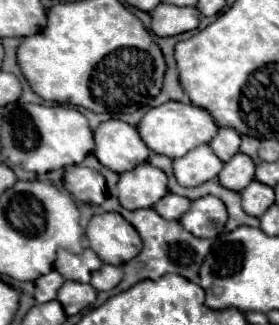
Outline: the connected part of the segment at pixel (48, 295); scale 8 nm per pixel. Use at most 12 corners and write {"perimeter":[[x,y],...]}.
{"perimeter":[[56,270],[40,276],[34,298],[38,304],[54,300],[64,284]]}

